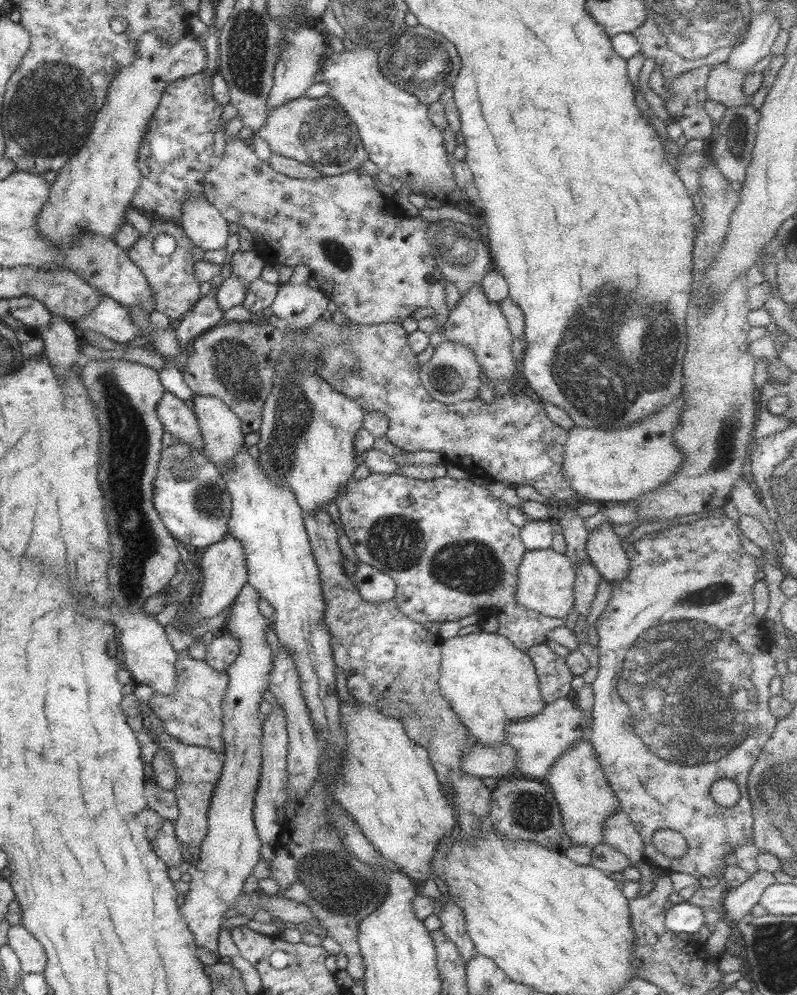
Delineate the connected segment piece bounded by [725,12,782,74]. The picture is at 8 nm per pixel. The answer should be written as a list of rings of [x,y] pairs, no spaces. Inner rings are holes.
[[[772,13],[752,15],[745,43],[734,48],[725,63],[731,70],[748,74],[754,66],[771,54],[772,46],[781,31],[781,23]]]

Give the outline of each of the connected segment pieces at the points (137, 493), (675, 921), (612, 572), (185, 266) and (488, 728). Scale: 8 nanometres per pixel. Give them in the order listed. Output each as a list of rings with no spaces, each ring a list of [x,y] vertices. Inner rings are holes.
[[[92,359],[80,371],[89,398],[98,410],[100,422],[100,459],[98,483],[104,494],[105,524],[112,546],[112,559],[108,562],[108,588],[110,600],[122,613],[142,610],[146,600],[163,591],[168,582],[178,572],[178,562],[182,560],[176,547],[176,540],[170,535],[154,509],[154,479],[158,473],[162,454],[162,436],[165,432],[158,418],[158,401],[164,395],[164,387],[159,371],[140,363],[124,359]]]
[[[683,901],[666,911],[665,927],[679,935],[694,934],[705,924],[702,907]]]
[[[604,522],[588,532],[586,552],[601,578],[612,583],[626,578],[630,573],[630,559],[620,545],[622,539],[611,525]]]
[[[153,217],[150,218],[150,222],[150,232],[146,236],[141,236],[134,246],[130,246],[127,254],[130,260],[138,265],[138,268],[144,273],[144,277],[150,285],[152,297],[154,297],[155,310],[163,312],[173,323],[177,323],[201,298],[200,282],[194,276],[194,263],[203,260],[205,251],[198,248],[177,223],[162,221]],[[160,234],[170,234],[175,238],[177,247],[172,255],[159,256],[154,251],[152,242]]]
[[[482,630],[442,640],[440,678],[438,678],[440,693],[452,705],[460,721],[466,725],[468,732],[484,746],[496,746],[506,743],[506,726],[512,720],[536,716],[545,707],[544,699],[540,696],[538,675],[532,659],[518,650],[505,636]]]

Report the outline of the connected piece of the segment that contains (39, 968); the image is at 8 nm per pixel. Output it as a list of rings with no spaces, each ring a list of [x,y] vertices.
[[[22,924],[9,928],[8,945],[21,963],[22,974],[43,973],[47,966],[45,949],[41,941],[32,936]]]

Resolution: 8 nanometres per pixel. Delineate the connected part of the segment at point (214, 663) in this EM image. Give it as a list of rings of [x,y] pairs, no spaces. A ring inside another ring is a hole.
[[[220,630],[206,648],[204,662],[218,671],[226,671],[240,654],[240,641],[228,630]]]

